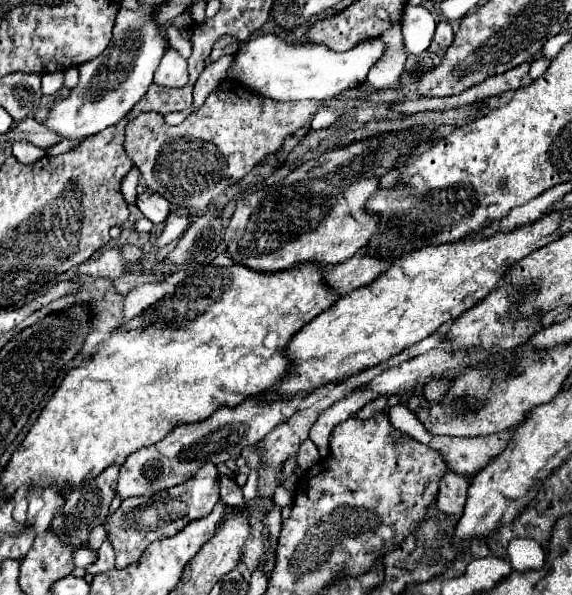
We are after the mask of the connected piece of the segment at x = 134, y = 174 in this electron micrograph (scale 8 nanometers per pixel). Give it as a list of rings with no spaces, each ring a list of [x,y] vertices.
[[[134,167],[128,177],[122,181],[122,193],[124,193],[124,199],[128,205],[136,205],[136,185],[138,185],[138,177],[140,177],[140,171]]]

